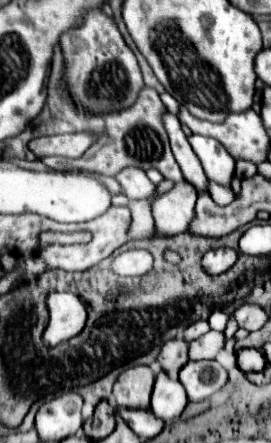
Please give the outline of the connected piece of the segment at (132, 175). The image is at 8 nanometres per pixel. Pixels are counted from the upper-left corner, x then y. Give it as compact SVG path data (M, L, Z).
M124 168L116 174L116 180L124 186L126 196L130 198L148 198L156 190L156 186L148 180L146 172L140 168Z

